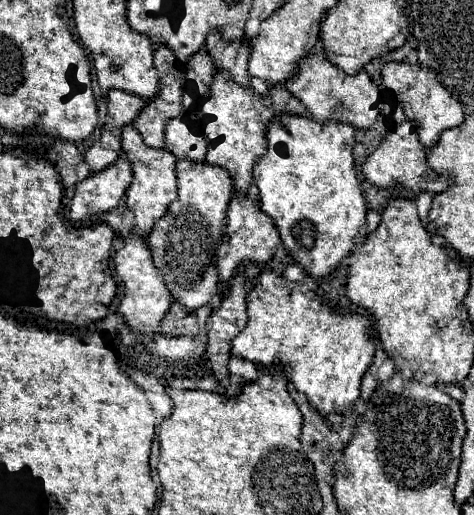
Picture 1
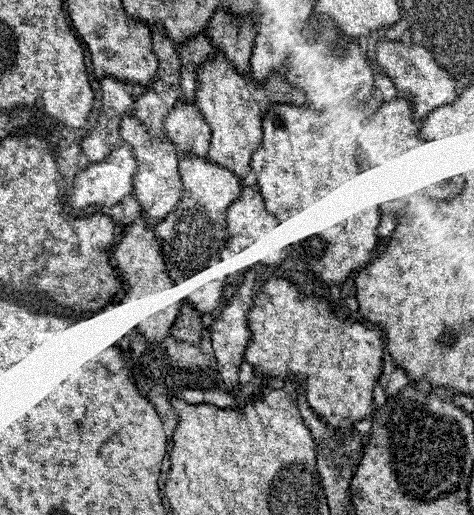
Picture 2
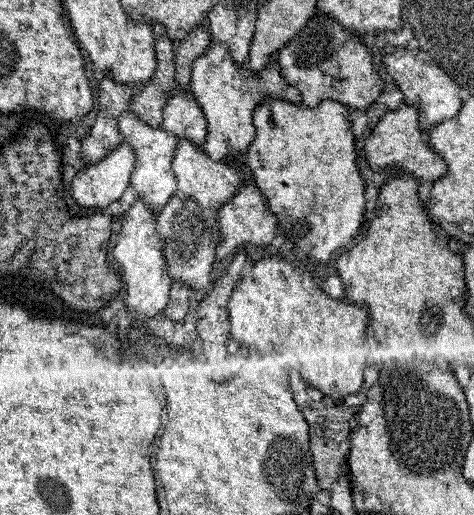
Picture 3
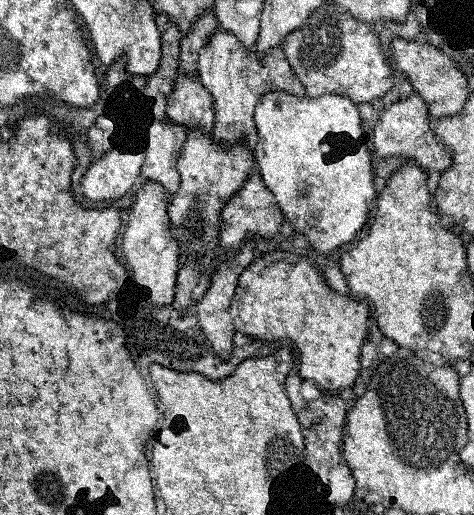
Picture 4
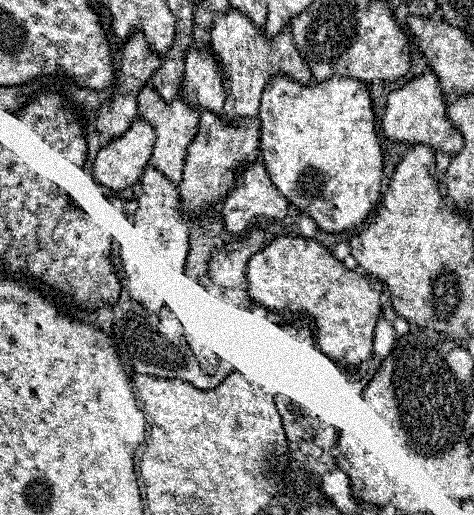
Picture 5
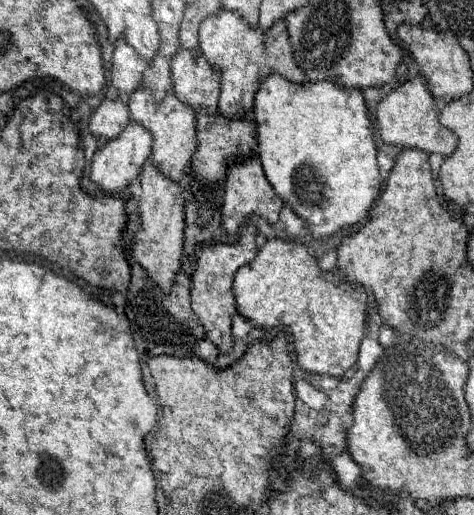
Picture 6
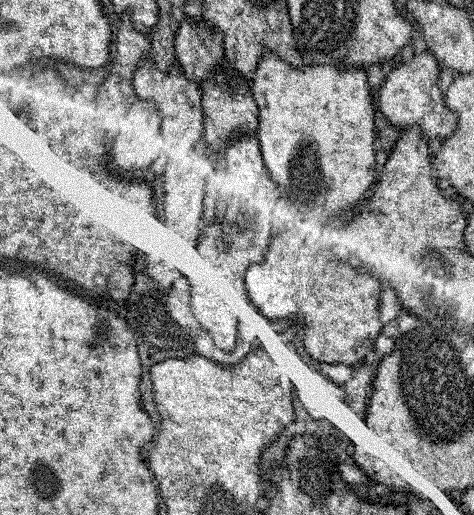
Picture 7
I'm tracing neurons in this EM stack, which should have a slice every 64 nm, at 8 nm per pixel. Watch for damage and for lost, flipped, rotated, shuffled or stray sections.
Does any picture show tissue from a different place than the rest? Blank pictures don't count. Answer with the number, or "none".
none

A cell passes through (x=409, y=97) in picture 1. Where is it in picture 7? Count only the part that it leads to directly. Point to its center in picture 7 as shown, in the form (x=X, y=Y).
(x=448, y=33)

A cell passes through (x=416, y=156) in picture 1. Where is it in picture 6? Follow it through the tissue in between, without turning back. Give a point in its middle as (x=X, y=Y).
(x=407, y=118)

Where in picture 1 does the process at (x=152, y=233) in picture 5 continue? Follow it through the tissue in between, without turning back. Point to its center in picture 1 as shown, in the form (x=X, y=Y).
(x=147, y=301)

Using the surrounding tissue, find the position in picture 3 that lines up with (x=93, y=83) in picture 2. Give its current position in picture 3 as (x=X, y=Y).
(x=93, y=93)

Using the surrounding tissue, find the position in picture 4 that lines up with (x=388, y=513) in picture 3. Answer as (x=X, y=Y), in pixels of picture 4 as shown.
(x=383, y=514)

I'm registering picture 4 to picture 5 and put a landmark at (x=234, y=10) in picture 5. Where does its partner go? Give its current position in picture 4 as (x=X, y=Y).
(x=224, y=22)

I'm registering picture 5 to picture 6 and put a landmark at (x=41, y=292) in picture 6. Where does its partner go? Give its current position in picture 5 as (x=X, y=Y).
(x=29, y=306)

